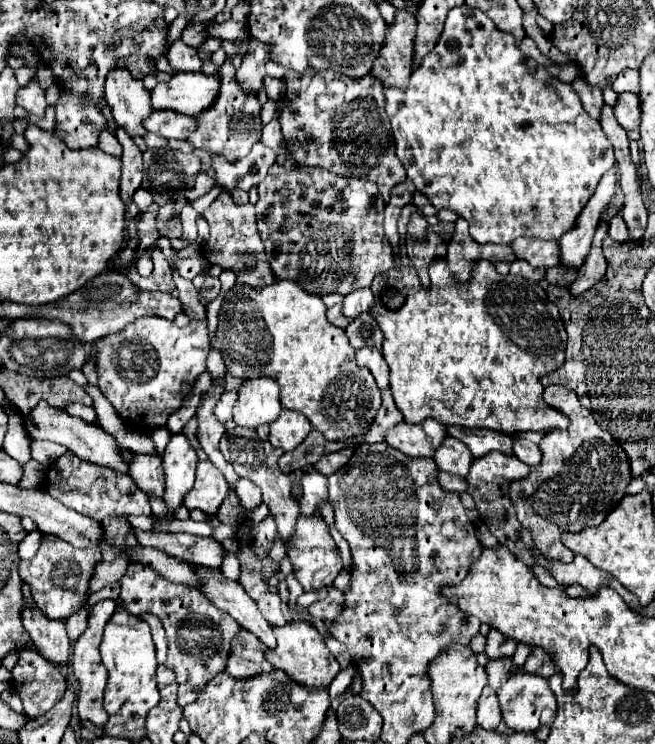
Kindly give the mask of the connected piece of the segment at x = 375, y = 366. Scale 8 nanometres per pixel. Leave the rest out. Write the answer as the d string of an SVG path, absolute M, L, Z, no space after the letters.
M365 347L365 349L359 349L355 353L357 353L357 363L367 365L367 369L373 373L373 377L377 381L377 387L381 391L389 389L389 367L387 367L381 351Z

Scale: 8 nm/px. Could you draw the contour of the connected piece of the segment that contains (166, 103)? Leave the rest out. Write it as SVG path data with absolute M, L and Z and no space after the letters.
M177 73L167 83L161 81L151 89L151 105L153 109L171 109L185 115L197 115L213 103L217 91L217 73Z

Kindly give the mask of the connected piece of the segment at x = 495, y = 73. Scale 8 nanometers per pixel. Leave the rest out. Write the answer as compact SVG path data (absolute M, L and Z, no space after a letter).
M461 5L453 7L447 15L445 29L439 35L437 45L431 53L427 53L419 67L415 67L407 91L399 91L397 87L385 89L387 97L387 115L393 129L393 139L397 147L397 157L401 159L407 179L417 187L421 195L425 195L435 209L453 209L457 215L467 219L471 225L471 237L477 243L497 243L497 245L509 245L517 237L537 237L537 239L559 239L563 233L567 233L575 221L581 209L585 207L587 199L593 195L601 175L615 165L615 155L609 139L603 135L603 129L599 127L597 119L591 119L587 111L583 109L579 97L571 89L569 83L559 81L553 77L543 65L539 65L535 59L523 55L519 47L515 45L515 39L495 27L491 19L479 11L477 7Z

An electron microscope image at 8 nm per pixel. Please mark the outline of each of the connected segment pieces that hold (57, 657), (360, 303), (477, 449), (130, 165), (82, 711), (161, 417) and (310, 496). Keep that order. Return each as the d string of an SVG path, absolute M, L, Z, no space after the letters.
M23 605L21 621L31 635L37 651L55 665L65 665L69 659L69 637L63 619L47 619L37 607Z
M369 287L357 289L357 291L349 293L349 295L345 295L345 299L343 299L343 315L351 317L351 319L359 317L361 313L369 311L371 305L373 305L373 293L371 293L371 289Z
M447 427L447 435L463 441L475 457L483 457L489 451L501 451L511 455L513 447L513 439L509 435L503 435L501 431L487 431L479 427Z
M121 127L115 129L115 137L123 147L123 175L121 175L121 197L127 203L127 199L135 193L135 189L141 187L143 179L143 161L141 161L141 151L133 143L133 139L123 131Z
M111 599L99 601L89 611L89 625L87 625L85 633L75 641L75 647L73 647L73 675L75 675L77 685L79 685L77 717L91 721L97 727L107 723L107 711L103 711L103 689L105 689L105 683L107 683L107 669L103 667L101 657L99 657L99 641L103 637L103 627L105 627L107 619L113 615L115 607L117 607L117 603L111 601Z
M151 317L151 319L137 319L135 323L127 325L123 331L119 331L119 333L115 333L115 335L105 335L103 339L97 339L97 341L95 341L95 349L97 349L99 389L101 389L101 393L107 397L107 401L115 407L117 415L119 415L123 421L127 421L127 423L131 423L131 425L137 425L137 427L143 427L143 429L147 429L147 427L165 427L167 417L183 405L183 399L185 399L187 393L193 389L193 383L195 383L197 375L205 371L205 359L207 359L207 353L209 353L209 329L207 329L207 321L199 323L199 319L191 319L189 325L185 325L185 327L177 327L173 321L155 319L155 317Z
M307 471L301 479L303 497L299 501L303 515L313 515L319 509L319 503L327 501L327 477L317 471Z

